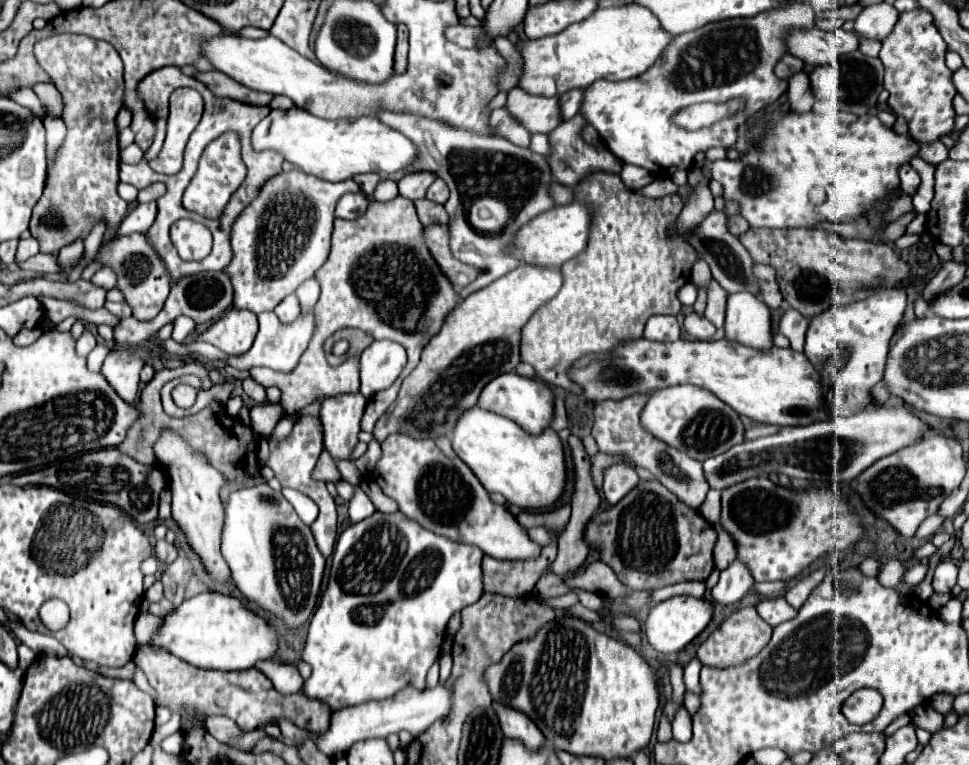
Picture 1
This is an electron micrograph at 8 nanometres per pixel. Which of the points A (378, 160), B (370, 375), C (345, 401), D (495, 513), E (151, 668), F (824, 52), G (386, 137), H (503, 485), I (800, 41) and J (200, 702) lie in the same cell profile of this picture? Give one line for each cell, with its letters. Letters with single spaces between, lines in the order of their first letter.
A G
B
C
D
E J
F I
H

